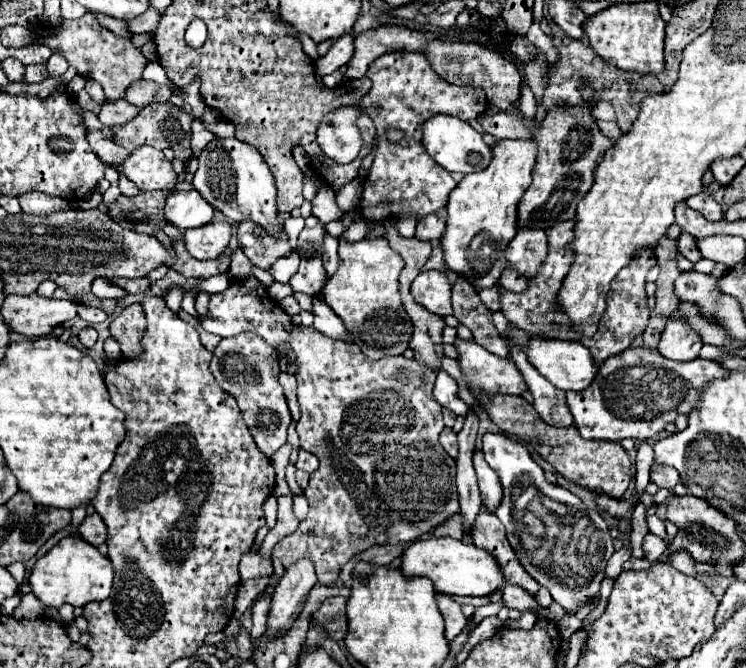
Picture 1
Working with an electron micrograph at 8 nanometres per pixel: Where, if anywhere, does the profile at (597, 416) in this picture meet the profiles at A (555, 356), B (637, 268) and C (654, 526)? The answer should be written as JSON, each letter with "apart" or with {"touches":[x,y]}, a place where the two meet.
{"A":{"touches":[588,384]},"B":{"touches":[616,354]},"C":"apart"}

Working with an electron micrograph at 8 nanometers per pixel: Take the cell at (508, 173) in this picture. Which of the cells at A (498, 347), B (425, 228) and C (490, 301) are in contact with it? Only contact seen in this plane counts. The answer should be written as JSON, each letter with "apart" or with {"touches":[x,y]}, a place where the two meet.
{"A":{"touches":[470,283]},"B":{"touches":[445,223]},"C":{"touches":[488,287]}}

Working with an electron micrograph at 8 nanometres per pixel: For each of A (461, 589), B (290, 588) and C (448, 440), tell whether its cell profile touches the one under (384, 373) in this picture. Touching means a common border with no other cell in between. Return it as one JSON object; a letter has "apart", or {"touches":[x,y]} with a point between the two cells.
{"A":{"touches":[419,539]},"B":{"touches":[313,565]},"C":{"touches":[443,447]}}

